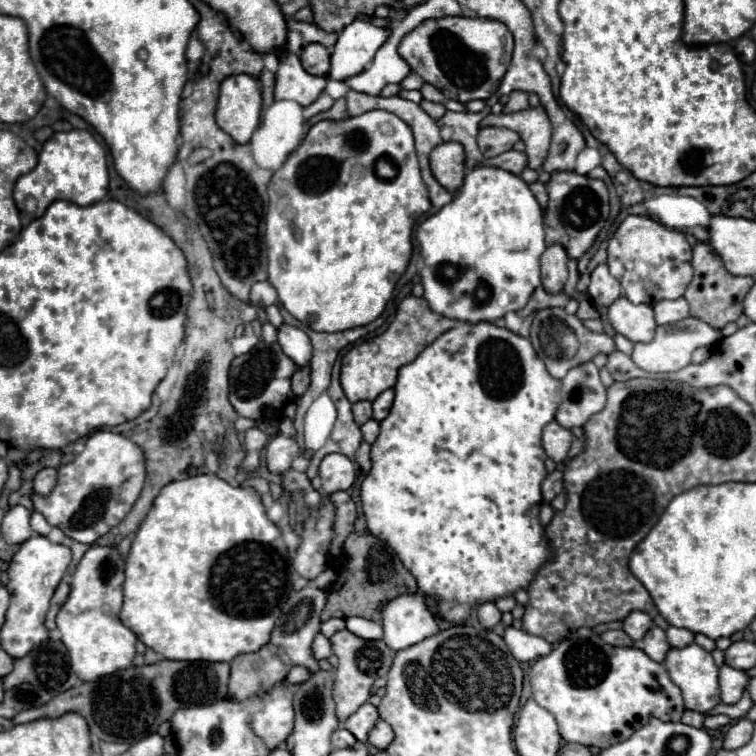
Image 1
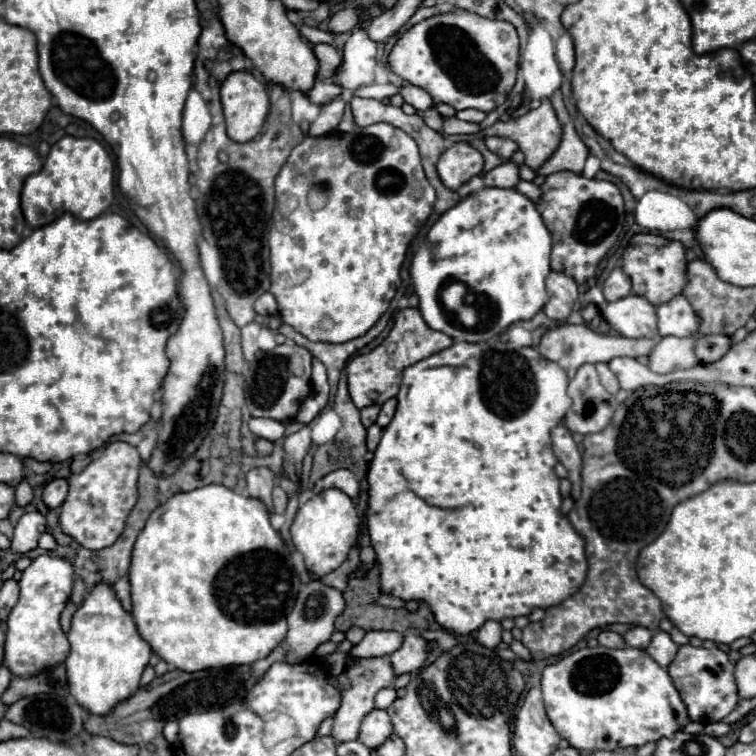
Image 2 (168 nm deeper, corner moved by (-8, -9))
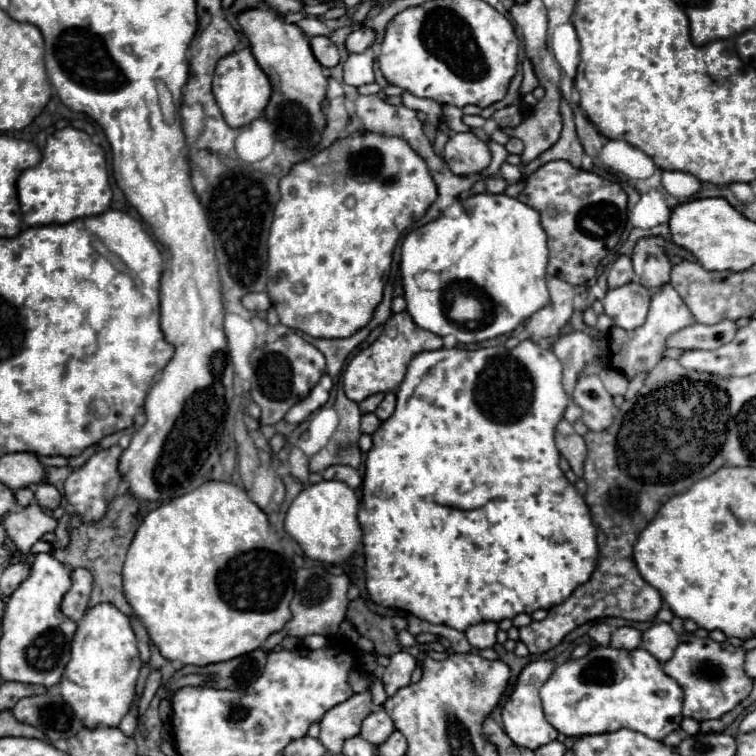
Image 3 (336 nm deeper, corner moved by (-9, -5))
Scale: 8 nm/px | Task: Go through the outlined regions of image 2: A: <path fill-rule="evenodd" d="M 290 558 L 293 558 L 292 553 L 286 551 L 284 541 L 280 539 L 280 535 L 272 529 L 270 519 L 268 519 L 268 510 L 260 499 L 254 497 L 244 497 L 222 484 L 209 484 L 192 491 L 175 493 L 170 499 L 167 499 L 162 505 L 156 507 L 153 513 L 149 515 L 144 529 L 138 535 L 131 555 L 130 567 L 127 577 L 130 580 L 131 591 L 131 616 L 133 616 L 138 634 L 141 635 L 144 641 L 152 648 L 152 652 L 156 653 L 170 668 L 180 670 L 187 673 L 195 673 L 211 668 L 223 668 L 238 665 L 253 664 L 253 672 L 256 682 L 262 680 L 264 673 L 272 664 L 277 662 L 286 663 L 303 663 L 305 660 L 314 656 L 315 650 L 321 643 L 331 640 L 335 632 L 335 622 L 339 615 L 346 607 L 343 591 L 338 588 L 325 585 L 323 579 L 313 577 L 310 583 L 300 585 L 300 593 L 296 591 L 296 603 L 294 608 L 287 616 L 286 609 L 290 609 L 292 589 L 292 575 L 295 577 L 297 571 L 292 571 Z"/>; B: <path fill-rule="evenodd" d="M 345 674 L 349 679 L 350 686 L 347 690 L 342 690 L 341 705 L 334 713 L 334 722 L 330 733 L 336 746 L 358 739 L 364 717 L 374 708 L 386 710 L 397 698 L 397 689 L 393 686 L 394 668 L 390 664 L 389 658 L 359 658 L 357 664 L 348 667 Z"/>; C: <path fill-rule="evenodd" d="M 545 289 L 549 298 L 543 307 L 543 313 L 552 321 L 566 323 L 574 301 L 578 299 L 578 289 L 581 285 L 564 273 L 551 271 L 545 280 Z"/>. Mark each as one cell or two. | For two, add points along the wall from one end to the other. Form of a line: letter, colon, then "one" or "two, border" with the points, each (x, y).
A: two, border (287, 616), (285, 635), (267, 654), (252, 663)
B: two, border (392, 686), (383, 687), (375, 695), (375, 707)
C: one

